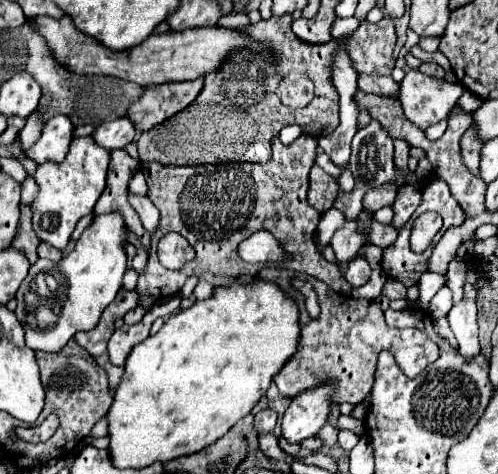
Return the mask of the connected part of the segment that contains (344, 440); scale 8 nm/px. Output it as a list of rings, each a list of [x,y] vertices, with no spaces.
[[[340,430],[338,434],[338,444],[348,452],[358,443],[359,439],[355,433],[349,430]]]

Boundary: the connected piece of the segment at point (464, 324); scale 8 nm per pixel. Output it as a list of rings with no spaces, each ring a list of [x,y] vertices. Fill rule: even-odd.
[[[468,269],[468,283],[464,287],[466,295],[464,301],[454,303],[454,307],[448,313],[448,323],[458,339],[460,355],[464,359],[480,355],[480,343],[478,343],[478,323],[476,323],[476,291],[474,283],[482,275],[482,271]]]

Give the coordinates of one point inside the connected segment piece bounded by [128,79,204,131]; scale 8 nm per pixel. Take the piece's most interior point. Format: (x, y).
(159, 102)

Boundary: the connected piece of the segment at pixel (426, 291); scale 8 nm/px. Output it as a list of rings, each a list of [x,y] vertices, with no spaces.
[[[424,273],[418,281],[419,298],[417,300],[417,307],[420,311],[428,309],[430,299],[436,295],[436,291],[444,285],[444,277],[436,275],[436,273]]]

